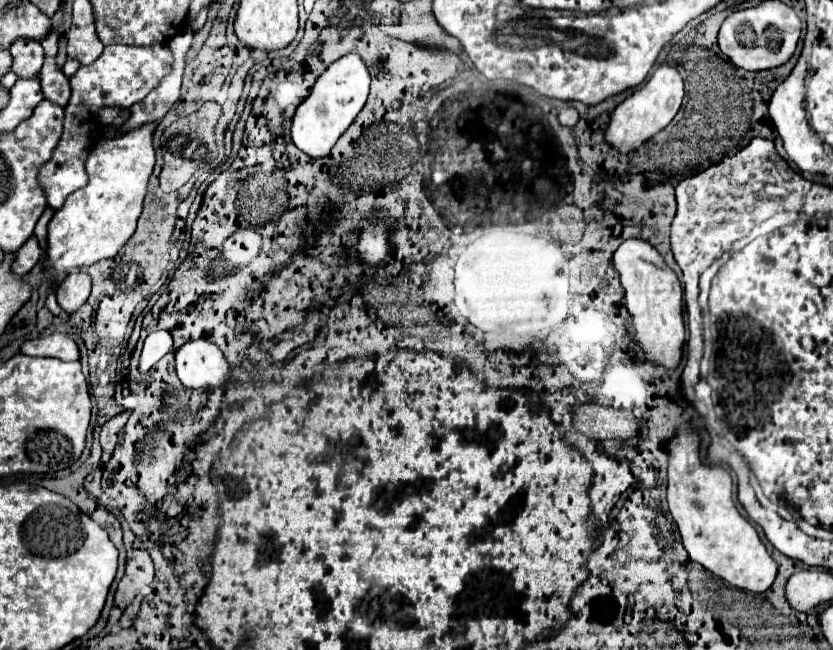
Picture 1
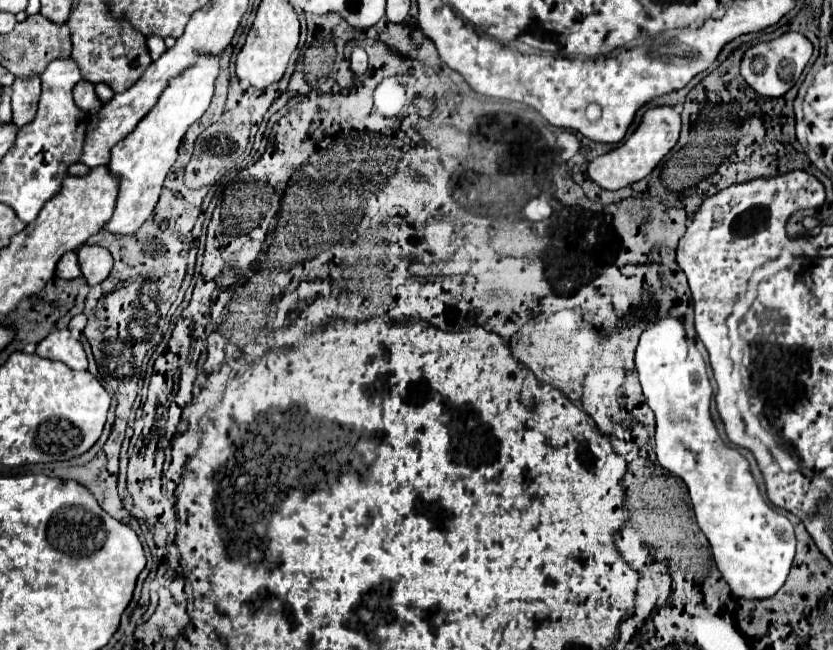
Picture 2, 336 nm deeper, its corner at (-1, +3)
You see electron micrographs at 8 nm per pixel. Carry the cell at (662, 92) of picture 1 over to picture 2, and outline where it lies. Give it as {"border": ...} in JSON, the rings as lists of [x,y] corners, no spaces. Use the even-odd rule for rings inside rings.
{"border":[[[653,107],[653,109],[649,109],[643,115],[643,121],[637,127],[637,131],[623,145],[619,145],[615,151],[605,153],[589,163],[589,169],[587,169],[589,179],[595,185],[599,185],[601,189],[617,191],[617,189],[623,189],[623,187],[647,177],[667,157],[667,153],[677,145],[679,127],[681,127],[679,113],[681,113],[681,107]]]}

